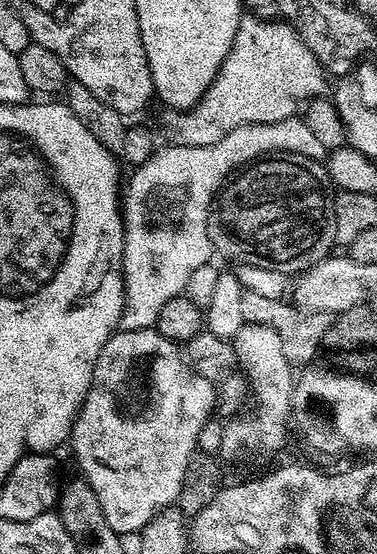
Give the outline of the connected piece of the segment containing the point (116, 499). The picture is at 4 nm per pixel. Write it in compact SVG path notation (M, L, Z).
M155 328L139 329L138 331L120 329L113 332L112 338L102 347L102 351L98 355L98 363L94 367L94 375L88 388L88 394L82 403L75 423L72 425L70 446L72 445L72 453L76 456L77 463L80 464L81 471L79 472L85 481L88 481L90 487L93 488L94 494L98 497L98 501L102 507L102 515L105 517L106 523L117 534L139 534L141 527L159 509L173 504L179 498L182 479L186 475L186 467L190 463L193 453L197 452L196 440L198 439L198 431L202 431L204 424L213 416L212 408L217 408L218 405L217 390L215 388L212 390L212 388L214 388L213 382L209 378L196 373L182 356L181 346L177 342L163 337L162 334L156 332Z

